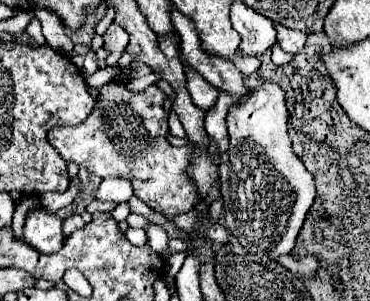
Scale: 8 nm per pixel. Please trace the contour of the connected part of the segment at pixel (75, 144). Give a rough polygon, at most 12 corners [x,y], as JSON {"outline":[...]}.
{"outline":[[104,84],[86,122],[48,134],[66,162],[128,178],[170,222],[190,212],[188,146],[166,94]]}

